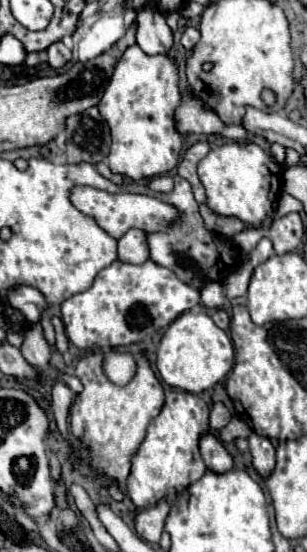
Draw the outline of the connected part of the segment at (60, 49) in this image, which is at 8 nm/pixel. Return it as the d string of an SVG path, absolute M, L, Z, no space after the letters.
M54 42L48 46L48 62L52 68L62 68L70 58L72 58L72 52L70 48L66 48L62 42Z

